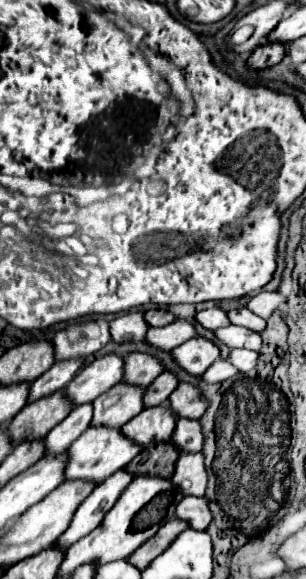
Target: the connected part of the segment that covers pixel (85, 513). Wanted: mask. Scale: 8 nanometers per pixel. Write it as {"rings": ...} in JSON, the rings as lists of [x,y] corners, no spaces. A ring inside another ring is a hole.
{"rings":[[[120,470],[120,472],[114,472],[102,484],[98,484],[98,488],[80,504],[70,528],[56,540],[56,544],[60,548],[68,548],[76,540],[80,540],[88,532],[92,532],[94,528],[98,528],[100,520],[104,520],[104,516],[112,510],[112,504],[116,504],[116,500],[120,498],[120,492],[124,492],[124,488],[132,480],[134,480],[134,476],[130,472]]]}

